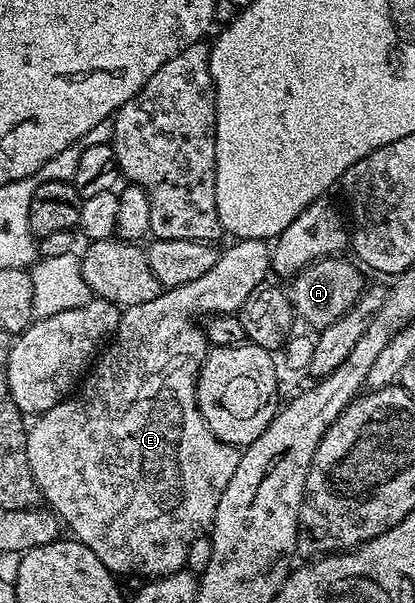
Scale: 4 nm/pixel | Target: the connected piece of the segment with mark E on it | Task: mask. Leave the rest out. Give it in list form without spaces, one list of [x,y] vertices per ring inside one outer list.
[[[237,239],[231,245],[233,247],[223,248],[220,251],[214,269],[209,269],[203,277],[198,277],[198,281],[186,281],[186,285],[161,290],[160,295],[154,297],[154,301],[146,301],[146,305],[123,308],[114,338],[103,348],[102,354],[95,360],[94,366],[87,372],[78,390],[69,394],[68,398],[58,405],[54,405],[54,409],[39,416],[33,422],[36,423],[33,427],[31,424],[27,428],[26,457],[30,461],[30,473],[38,485],[43,502],[60,516],[61,524],[67,530],[69,527],[73,531],[69,532],[76,542],[89,547],[94,557],[98,557],[98,561],[102,561],[113,573],[137,571],[138,574],[144,575],[143,577],[159,577],[181,570],[188,562],[190,545],[194,545],[198,536],[205,534],[211,528],[214,513],[218,509],[218,501],[222,501],[222,493],[226,493],[226,485],[230,485],[230,477],[234,477],[234,469],[238,469],[241,448],[214,437],[196,404],[196,382],[210,350],[205,328],[196,327],[196,318],[199,315],[211,317],[239,312],[246,297],[250,297],[256,286],[269,278],[272,253],[269,244],[262,239]]]

